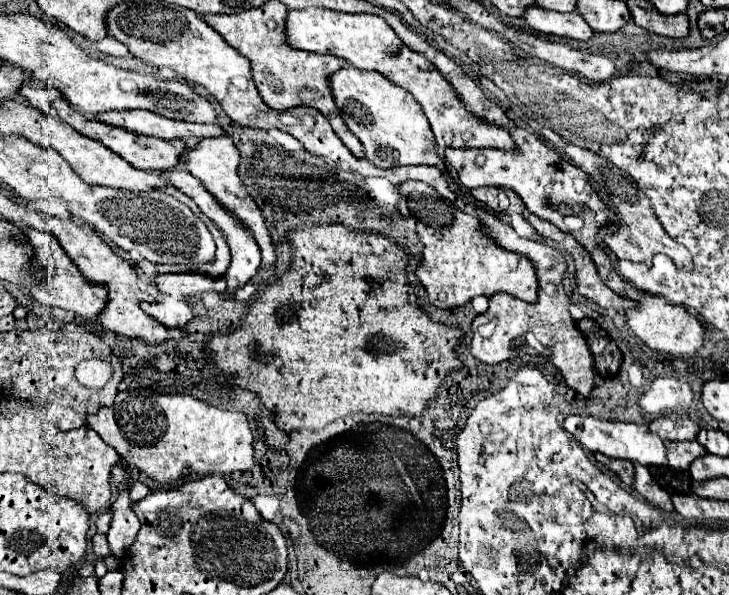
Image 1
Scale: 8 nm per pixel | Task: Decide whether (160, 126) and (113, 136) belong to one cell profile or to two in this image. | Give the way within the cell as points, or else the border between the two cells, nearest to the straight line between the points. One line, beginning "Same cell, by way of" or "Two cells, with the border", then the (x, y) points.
Two cells, with the border (93, 118), (94, 120), (107, 123), (107, 125), (127, 129), (127, 131), (144, 136), (158, 137), (167, 141), (174, 141), (175, 139), (185, 141)

